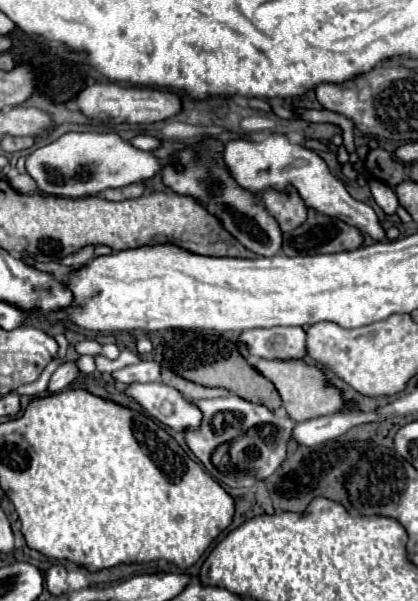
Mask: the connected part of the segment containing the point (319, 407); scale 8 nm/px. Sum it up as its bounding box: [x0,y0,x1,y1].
[247,356,353,422]

